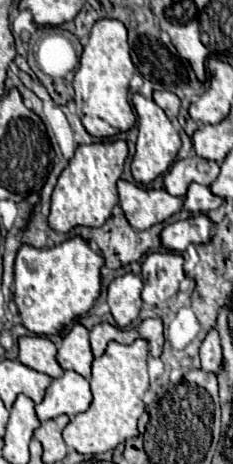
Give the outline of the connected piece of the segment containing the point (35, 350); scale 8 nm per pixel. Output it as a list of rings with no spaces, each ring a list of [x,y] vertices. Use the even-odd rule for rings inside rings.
[[[39,335],[19,337],[19,357],[17,359],[25,367],[31,367],[39,373],[45,373],[53,379],[63,375],[63,369],[55,361],[55,353],[57,353],[57,349],[47,337],[39,337]]]

